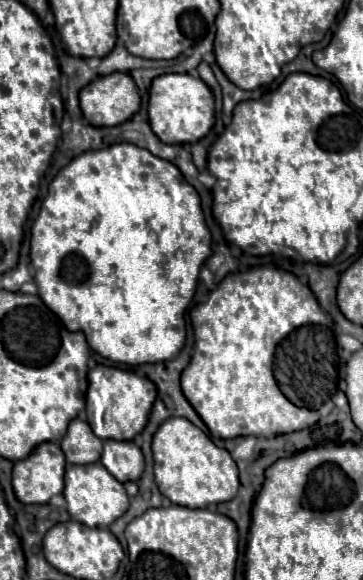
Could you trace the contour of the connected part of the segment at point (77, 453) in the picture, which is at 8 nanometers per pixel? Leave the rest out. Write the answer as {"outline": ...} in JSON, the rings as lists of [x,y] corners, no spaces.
{"outline":[[[76,418],[68,424],[68,432],[60,442],[70,464],[92,464],[100,460],[102,440],[92,432],[88,422]]]}

